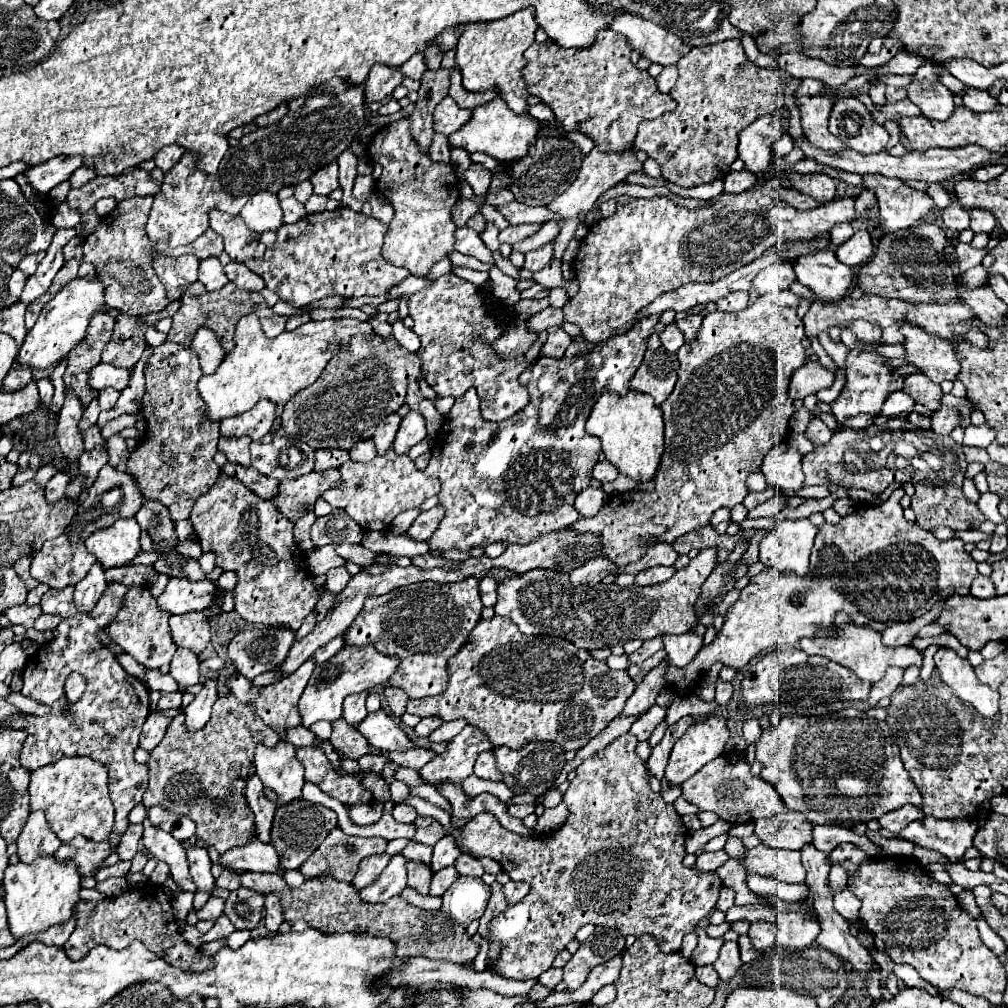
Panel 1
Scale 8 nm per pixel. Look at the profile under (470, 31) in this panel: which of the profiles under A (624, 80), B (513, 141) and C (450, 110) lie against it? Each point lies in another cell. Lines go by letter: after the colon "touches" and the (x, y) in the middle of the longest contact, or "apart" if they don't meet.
A: touches (524, 67)
B: touches (511, 108)
C: apart

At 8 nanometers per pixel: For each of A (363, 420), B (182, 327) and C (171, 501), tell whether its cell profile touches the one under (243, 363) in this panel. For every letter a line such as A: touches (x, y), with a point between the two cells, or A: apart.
A: touches (326, 365)
B: touches (260, 324)
C: touches (204, 403)

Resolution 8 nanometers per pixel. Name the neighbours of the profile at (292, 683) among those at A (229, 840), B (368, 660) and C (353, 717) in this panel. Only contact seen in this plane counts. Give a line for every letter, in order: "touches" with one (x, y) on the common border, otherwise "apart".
A: touches (255, 714)
B: touches (300, 697)
C: apart

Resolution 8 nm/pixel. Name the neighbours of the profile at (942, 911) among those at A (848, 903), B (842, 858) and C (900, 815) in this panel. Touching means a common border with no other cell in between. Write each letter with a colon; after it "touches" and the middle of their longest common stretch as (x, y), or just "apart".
A: touches (858, 898)
B: touches (858, 866)
C: apart

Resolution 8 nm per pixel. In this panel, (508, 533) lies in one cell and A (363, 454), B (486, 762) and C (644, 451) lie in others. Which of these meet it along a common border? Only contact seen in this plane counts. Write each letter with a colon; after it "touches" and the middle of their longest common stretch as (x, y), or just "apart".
A: apart
B: apart
C: touches (590, 413)

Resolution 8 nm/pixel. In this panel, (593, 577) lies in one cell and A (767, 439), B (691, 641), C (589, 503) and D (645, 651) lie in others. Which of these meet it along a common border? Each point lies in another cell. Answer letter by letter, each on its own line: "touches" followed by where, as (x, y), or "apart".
A: touches (609, 560)
B: apart
C: apart
D: apart

